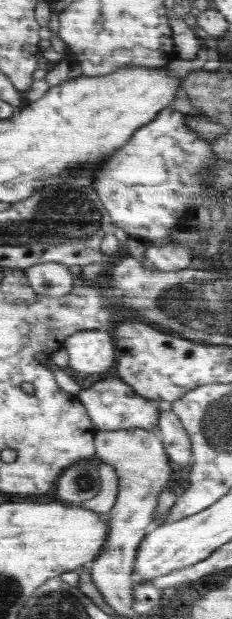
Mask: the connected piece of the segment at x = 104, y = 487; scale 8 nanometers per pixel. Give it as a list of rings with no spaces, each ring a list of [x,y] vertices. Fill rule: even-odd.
[[[99,462],[98,471],[101,479],[100,491],[91,500],[80,501],[75,505],[84,506],[101,514],[108,514],[116,503],[119,481],[111,465]]]

